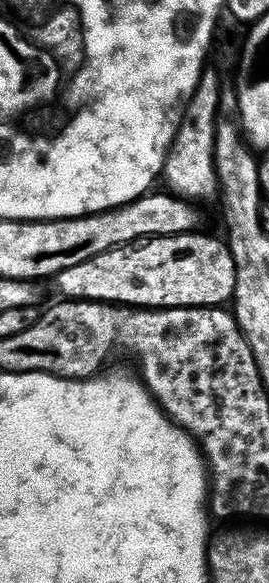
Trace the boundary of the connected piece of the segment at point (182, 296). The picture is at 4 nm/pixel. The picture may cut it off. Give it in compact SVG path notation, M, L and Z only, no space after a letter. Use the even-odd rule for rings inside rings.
M201 231L180 233L174 237L150 237L140 243L120 245L79 267L67 267L67 271L55 277L62 298L71 301L100 301L122 307L142 309L207 309L221 307L234 300L237 291L237 268L228 244L224 240L204 237Z

